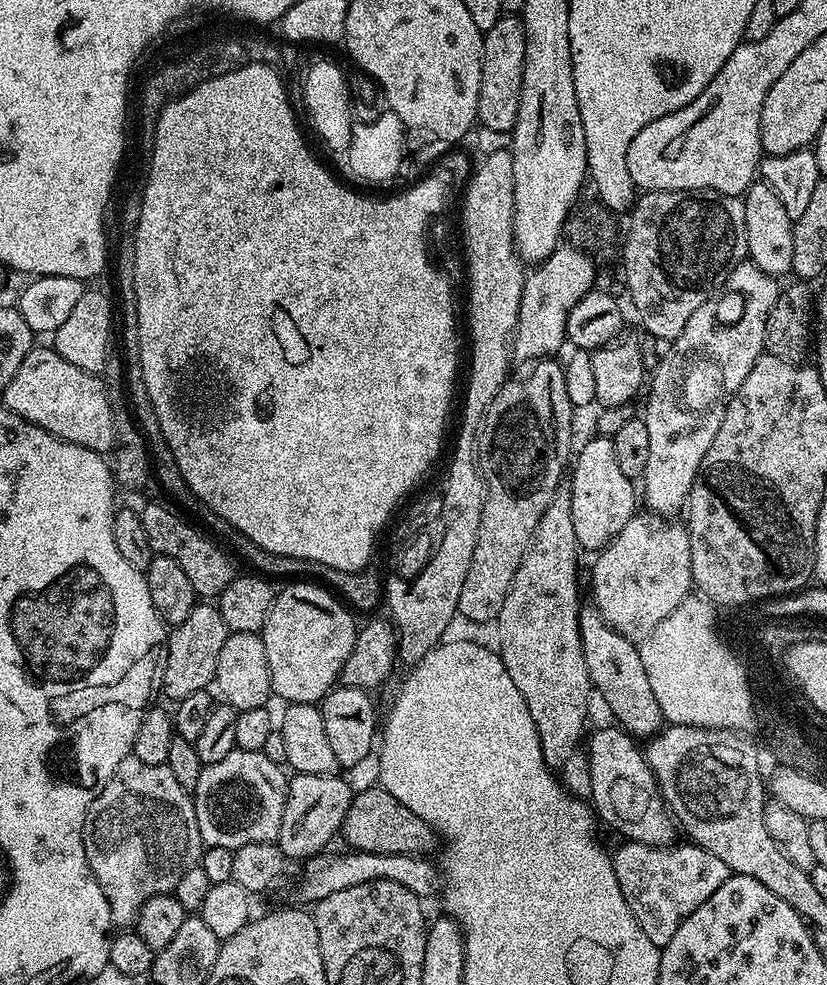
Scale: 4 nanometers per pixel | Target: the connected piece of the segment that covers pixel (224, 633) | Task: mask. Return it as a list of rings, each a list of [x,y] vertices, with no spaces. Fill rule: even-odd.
[[[197,603],[186,622],[175,625],[167,633],[166,651],[162,656],[162,688],[164,684],[164,692],[172,702],[198,694],[198,690],[208,688],[216,679],[218,654],[222,654],[222,642],[226,642],[230,633],[219,607],[212,605],[211,608],[208,604],[211,603]]]

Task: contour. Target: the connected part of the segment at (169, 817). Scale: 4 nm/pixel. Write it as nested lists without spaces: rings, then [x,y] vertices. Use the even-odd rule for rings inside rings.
[[[134,755],[122,758],[122,762],[118,762],[118,770],[114,770],[110,782],[102,786],[98,798],[94,798],[84,816],[86,862],[98,886],[102,886],[102,894],[106,894],[112,922],[116,926],[131,925],[140,913],[140,908],[150,898],[175,893],[178,878],[182,878],[186,870],[199,865],[200,854],[205,847],[189,789],[178,786],[167,763],[147,765]]]

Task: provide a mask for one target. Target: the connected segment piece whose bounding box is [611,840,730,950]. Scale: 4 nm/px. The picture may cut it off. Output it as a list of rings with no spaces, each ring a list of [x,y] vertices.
[[[629,840],[621,843],[617,852],[611,853],[614,874],[618,878],[618,886],[622,886],[622,898],[626,898],[626,906],[630,906],[632,919],[642,926],[642,936],[650,938],[650,942],[654,942],[661,950],[668,945],[670,938],[674,938],[678,926],[682,926],[682,922],[690,918],[690,914],[694,914],[694,910],[698,910],[698,906],[702,906],[702,902],[706,902],[706,898],[710,898],[710,894],[714,894],[714,890],[718,890],[718,886],[722,886],[722,882],[726,882],[730,875],[722,858],[714,858],[714,854],[699,848],[697,844],[683,843],[655,848],[649,844],[640,844],[637,840]]]

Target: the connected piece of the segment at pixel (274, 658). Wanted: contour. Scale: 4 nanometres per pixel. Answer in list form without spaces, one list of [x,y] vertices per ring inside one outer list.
[[[316,582],[285,584],[288,585],[277,591],[262,629],[272,691],[288,704],[316,704],[337,687],[342,666],[350,658],[350,650],[354,650],[358,624],[352,621],[353,613],[327,587]]]

